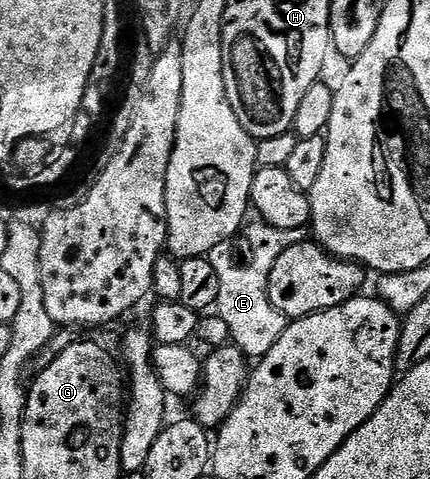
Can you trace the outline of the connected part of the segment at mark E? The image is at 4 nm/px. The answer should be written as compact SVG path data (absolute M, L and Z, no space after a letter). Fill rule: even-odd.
M265 223L257 224L245 228L246 237L244 241L237 243L237 252L232 252L229 244L223 243L213 246L208 253L220 278L215 314L224 319L229 327L231 340L250 359L265 357L288 324L288 319L272 307L267 295L266 277L270 275L276 259L288 247L305 241L308 237L306 229L282 229Z

